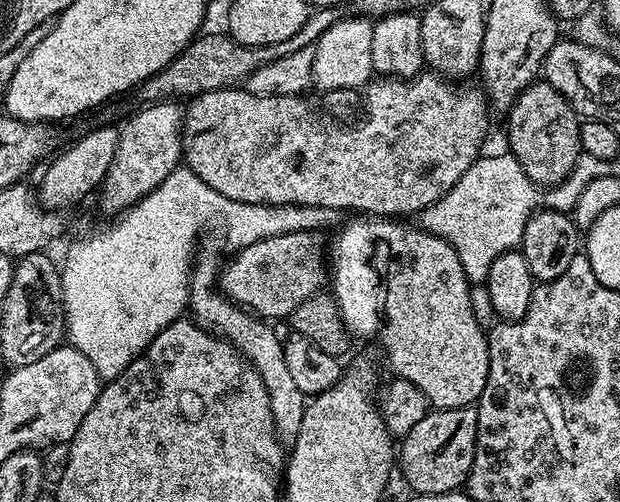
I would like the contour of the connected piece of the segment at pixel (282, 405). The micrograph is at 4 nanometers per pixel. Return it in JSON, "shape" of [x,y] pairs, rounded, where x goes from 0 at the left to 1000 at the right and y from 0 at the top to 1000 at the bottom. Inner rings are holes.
{"shape":[[[329,514],[324,522],[321,516],[315,524],[306,564],[306,625],[326,655],[337,657],[350,673],[365,675],[406,723],[429,765],[445,863],[458,876],[477,875],[481,853],[487,853],[494,787],[484,779],[481,765],[474,765],[473,753],[468,751],[468,733],[461,733],[458,681],[432,651],[437,647],[424,631],[402,622],[355,582],[352,576],[352,526],[348,530],[348,522],[342,514]]]}

